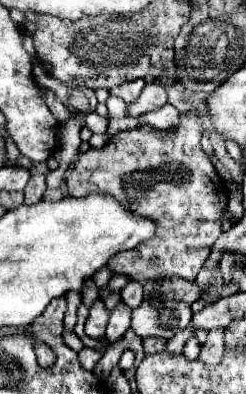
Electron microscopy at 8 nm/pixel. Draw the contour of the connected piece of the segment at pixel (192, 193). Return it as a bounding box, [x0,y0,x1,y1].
[66,110,228,282]

